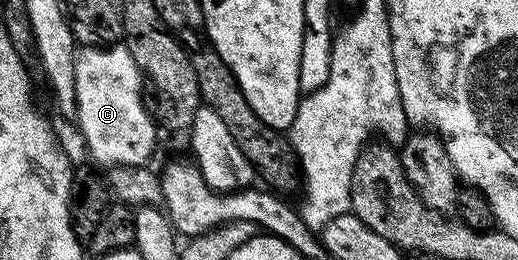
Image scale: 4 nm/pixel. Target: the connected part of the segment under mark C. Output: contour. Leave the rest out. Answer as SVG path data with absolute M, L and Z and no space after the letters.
M114 45L112 47L87 47L78 50L77 64L75 65L75 97L77 98L75 104L75 120L81 126L81 135L85 138L85 143L89 146L89 151L101 163L109 163L108 165L116 165L119 167L144 167L150 161L149 158L153 155L153 150L159 144L159 132L154 116L145 108L145 103L141 100L141 79L143 83L143 72L137 63L131 57L128 47L124 45Z

